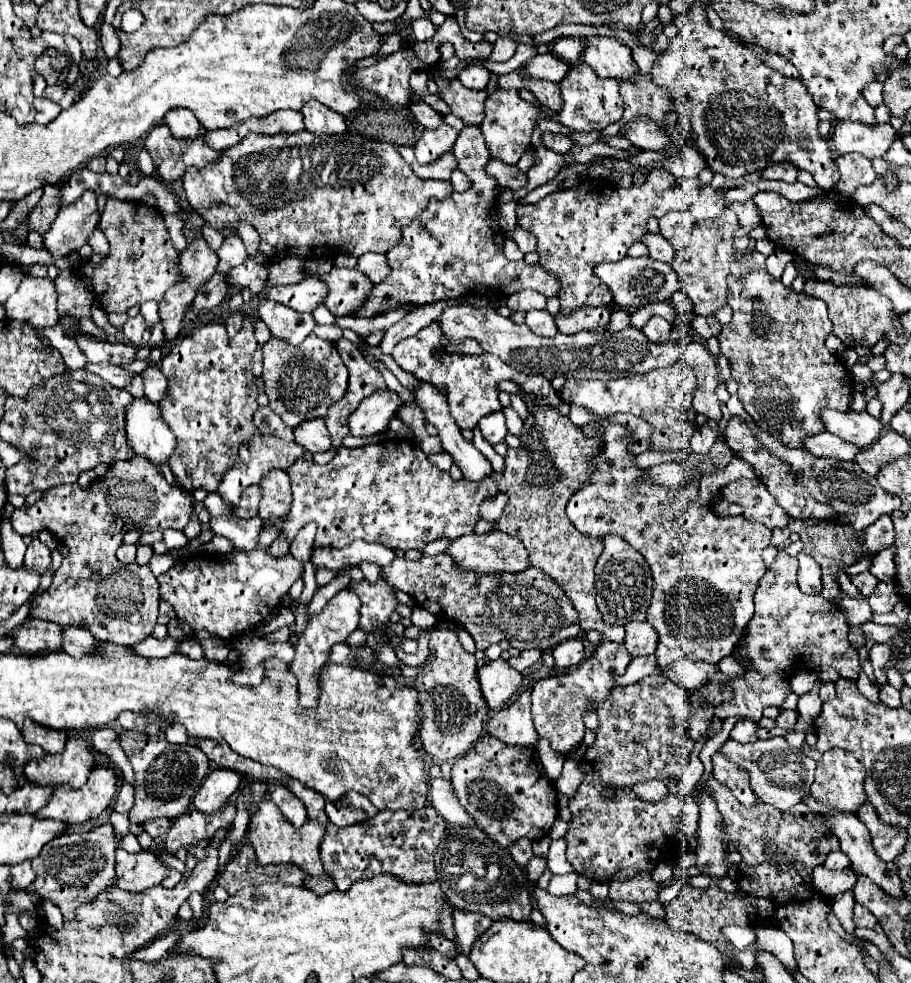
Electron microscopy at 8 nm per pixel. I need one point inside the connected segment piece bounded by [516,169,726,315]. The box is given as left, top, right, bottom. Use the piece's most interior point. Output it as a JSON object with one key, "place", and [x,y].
{"place":[577,228]}

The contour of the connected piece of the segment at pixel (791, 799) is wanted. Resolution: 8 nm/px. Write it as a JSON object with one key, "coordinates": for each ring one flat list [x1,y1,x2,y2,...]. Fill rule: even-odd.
{"coordinates":[[772,737,768,741,756,743,738,743,734,739,728,739,720,747,720,751,728,761,734,761,738,767,746,769,746,773,750,775,750,787,754,787,756,797,780,811,788,811,792,805,800,803,814,781,816,761,806,757,802,749,788,745,784,737]]}

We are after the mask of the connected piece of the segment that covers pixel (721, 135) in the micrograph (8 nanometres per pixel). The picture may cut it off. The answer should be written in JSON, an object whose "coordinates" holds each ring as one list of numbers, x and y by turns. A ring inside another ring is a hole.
{"coordinates":[[692,5,686,15,676,16,673,23,678,27,678,35,670,39,668,49,656,59,652,77,656,85,670,91,672,109,678,113,678,119,688,119,692,123,694,145,704,155,708,167,728,179,742,179,766,165,790,161,798,169,810,171,820,189,830,191,838,181,838,175,832,169,830,149,816,129,818,107,804,85,798,79,786,77,760,63,750,49,732,41,726,31,714,31,700,5]]}

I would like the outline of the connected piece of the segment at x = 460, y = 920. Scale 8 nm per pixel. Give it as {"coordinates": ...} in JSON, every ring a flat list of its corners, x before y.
{"coordinates":[[456,909,454,911,454,931,456,931,456,943,462,951,462,955,468,957,474,941,486,933,486,929,492,925,492,919,480,915,480,913,470,913]]}

